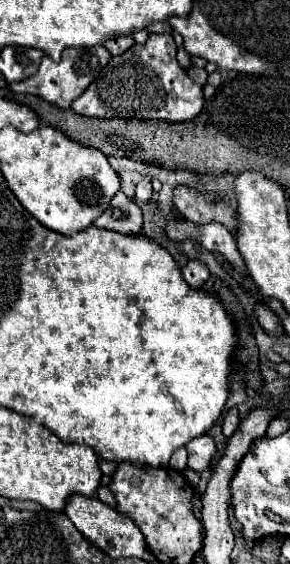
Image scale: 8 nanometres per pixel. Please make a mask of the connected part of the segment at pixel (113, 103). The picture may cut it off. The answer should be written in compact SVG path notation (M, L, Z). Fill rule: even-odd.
M149 34L145 44L133 44L119 56L113 56L89 88L73 100L77 114L99 118L139 118L185 122L195 118L203 108L203 90L195 84L175 58L177 46L171 34Z

